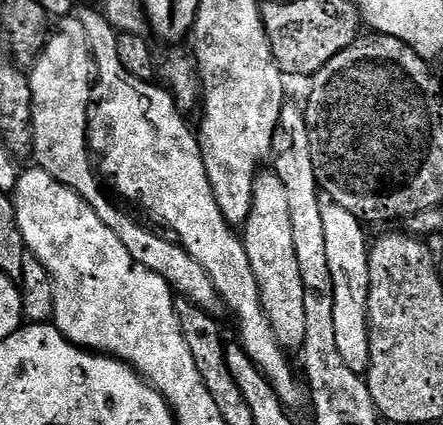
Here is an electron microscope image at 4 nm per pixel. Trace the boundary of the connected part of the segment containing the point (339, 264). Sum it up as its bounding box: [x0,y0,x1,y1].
[322,202,370,376]

